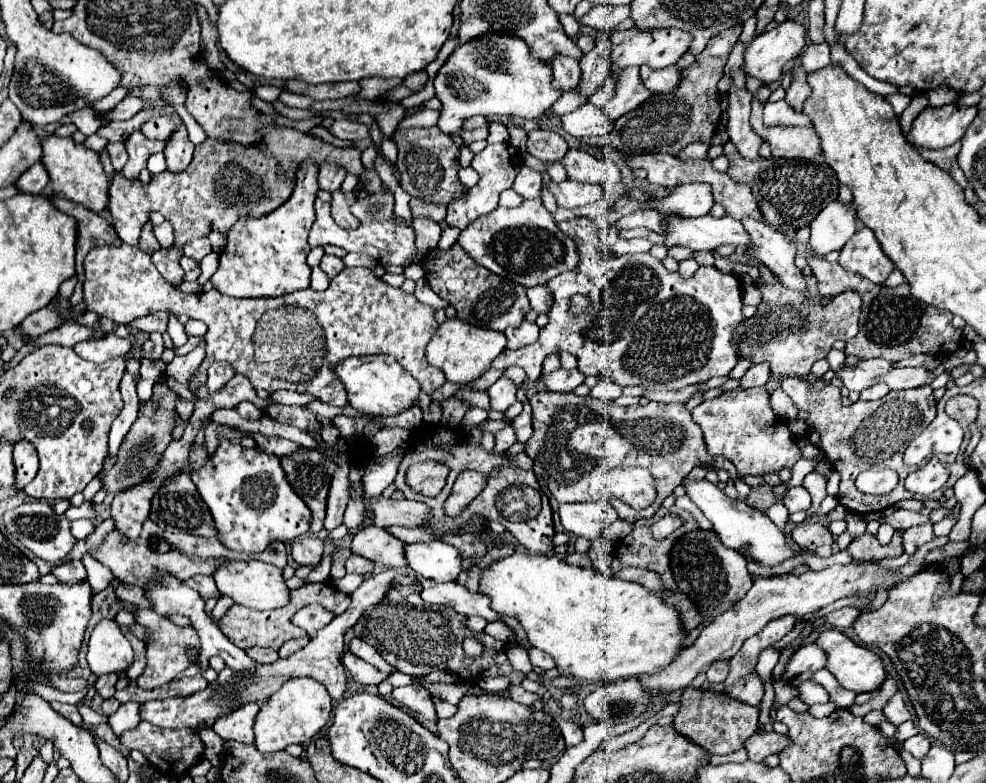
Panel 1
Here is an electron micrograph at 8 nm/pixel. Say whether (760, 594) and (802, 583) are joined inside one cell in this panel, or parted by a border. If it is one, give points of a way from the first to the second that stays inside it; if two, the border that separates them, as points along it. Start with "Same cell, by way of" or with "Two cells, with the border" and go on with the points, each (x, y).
Same cell, by way of (776, 600)

